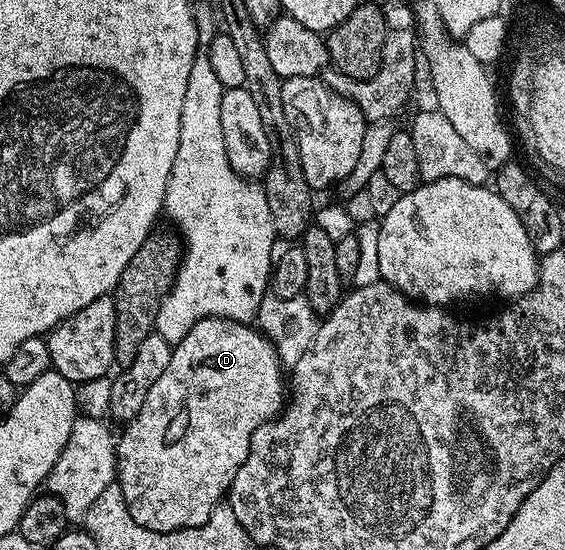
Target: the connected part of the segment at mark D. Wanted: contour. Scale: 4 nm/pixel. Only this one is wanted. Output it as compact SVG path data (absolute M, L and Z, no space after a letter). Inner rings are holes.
M214 316L197 320L174 347L167 370L163 370L143 401L143 410L124 425L125 433L120 433L116 483L123 490L131 518L156 532L203 526L215 506L226 499L239 466L243 466L249 453L251 434L281 415L286 403L286 373L275 346L262 332L249 324Z

